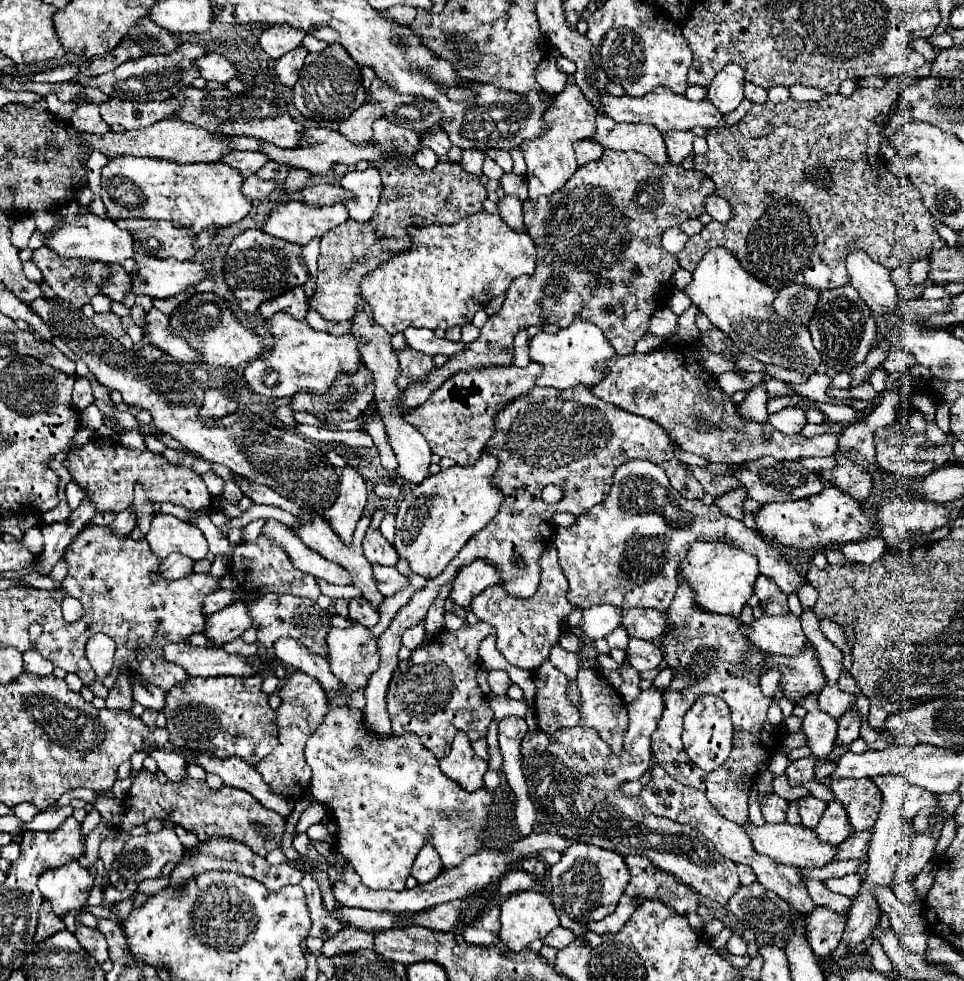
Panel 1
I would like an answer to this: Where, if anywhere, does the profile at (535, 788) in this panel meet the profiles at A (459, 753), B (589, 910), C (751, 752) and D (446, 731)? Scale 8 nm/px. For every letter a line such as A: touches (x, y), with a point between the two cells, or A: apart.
A: apart
B: touches (599, 847)
C: touches (657, 725)
D: apart

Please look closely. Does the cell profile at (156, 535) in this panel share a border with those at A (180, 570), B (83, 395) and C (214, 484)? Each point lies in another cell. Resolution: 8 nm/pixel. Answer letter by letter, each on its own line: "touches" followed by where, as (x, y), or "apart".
A: touches (180, 553)
B: apart
C: apart

